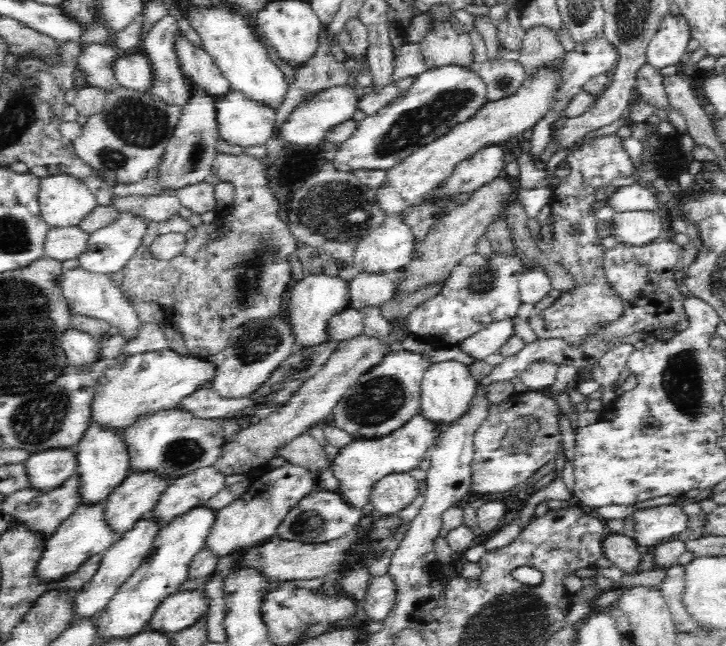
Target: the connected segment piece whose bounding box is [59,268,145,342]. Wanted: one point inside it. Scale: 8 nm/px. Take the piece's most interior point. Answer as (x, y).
(90, 295)

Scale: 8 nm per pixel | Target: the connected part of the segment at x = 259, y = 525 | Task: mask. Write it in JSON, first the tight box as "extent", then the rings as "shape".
{"extent":[202,462,317,558],"shape":[[[288,462],[272,469],[262,477],[253,477],[249,489],[238,500],[215,512],[214,522],[206,534],[202,551],[214,558],[222,558],[256,542],[264,542],[277,532],[287,512],[302,500],[311,489],[317,488],[317,477],[302,467]]]}

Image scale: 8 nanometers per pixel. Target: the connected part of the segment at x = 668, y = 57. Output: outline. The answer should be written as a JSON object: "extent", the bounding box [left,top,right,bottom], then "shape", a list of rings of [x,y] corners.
{"extent":[646,14,690,69],"shape":[[[682,14],[665,16],[660,21],[659,31],[646,46],[646,63],[657,69],[681,63],[690,39],[688,23]]]}

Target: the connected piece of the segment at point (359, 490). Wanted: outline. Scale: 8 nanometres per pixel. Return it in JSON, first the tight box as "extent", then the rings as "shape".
{"extent":[333,410,442,508],"shape":[[[419,410],[398,428],[384,436],[356,438],[345,444],[333,460],[333,473],[339,480],[338,492],[350,504],[362,508],[368,502],[370,488],[381,478],[396,473],[404,474],[418,468],[439,441],[442,422],[432,420]]]}

